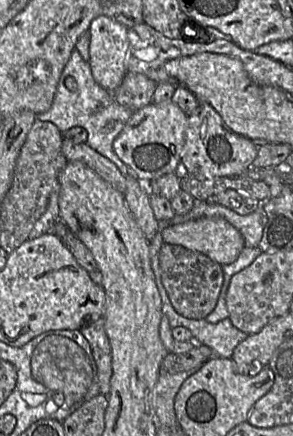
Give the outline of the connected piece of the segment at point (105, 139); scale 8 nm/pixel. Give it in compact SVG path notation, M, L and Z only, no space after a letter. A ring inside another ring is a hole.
M74 50L60 76L51 108L38 114L37 120L54 124L62 133L75 127L85 129L86 144L113 162L127 179L135 176L131 168L117 156L113 143L131 119L133 112L119 105L114 96L95 81L89 63L83 59L79 51Z

